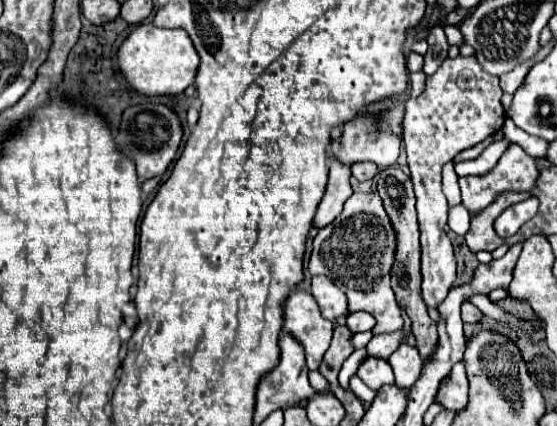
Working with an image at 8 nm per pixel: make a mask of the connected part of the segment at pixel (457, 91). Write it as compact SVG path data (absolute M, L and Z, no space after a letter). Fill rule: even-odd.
M446 58L442 66L436 70L436 74L426 78L426 88L418 98L410 98L406 102L406 118L404 118L404 148L408 154L408 168L410 168L410 180L414 184L416 192L416 210L418 210L418 222L420 222L420 244L422 244L422 296L428 308L436 308L438 302L446 298L450 292L454 280L456 280L456 260L452 252L450 238L444 232L446 220L448 220L448 204L442 194L442 166L450 162L456 154L460 154L466 148L472 148L498 132L504 124L504 108L500 104L502 88L498 86L498 78L492 74L486 74L478 60L472 58Z

